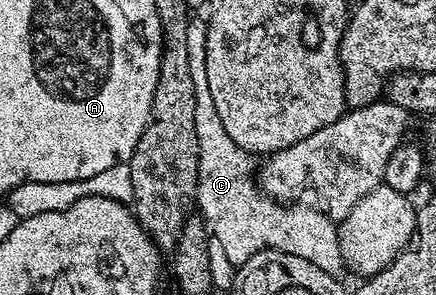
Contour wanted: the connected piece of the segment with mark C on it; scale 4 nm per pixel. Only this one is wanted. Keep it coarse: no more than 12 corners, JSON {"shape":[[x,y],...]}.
{"shape":[[188,24],[200,150],[194,203],[234,269],[270,250],[339,276],[337,224],[269,199],[206,85]]}

